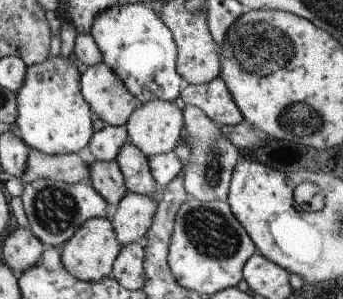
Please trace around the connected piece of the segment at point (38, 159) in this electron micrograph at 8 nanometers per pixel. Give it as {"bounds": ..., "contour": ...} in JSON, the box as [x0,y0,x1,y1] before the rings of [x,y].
{"bounds":[22,148,95,184],"contour":[[[87,148],[82,153],[54,156],[30,149],[26,168],[22,173],[22,182],[28,184],[37,178],[49,178],[69,184],[81,181],[89,183],[88,165],[93,161],[95,161],[95,157]]]}

